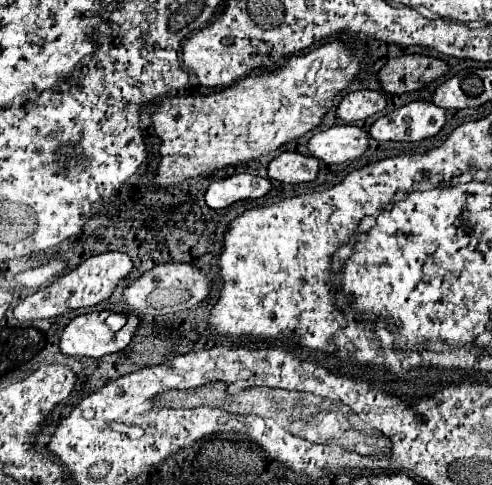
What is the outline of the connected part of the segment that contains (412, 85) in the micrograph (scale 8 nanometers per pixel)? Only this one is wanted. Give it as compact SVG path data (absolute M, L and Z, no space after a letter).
M405 54L391 58L377 72L377 78L385 92L405 94L419 90L425 84L441 78L447 70L449 70L447 64L439 58L431 58L423 54Z

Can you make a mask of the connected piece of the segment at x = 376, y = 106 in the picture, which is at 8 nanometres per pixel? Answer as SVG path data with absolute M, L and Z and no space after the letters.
M357 90L357 92L349 92L343 96L335 114L345 122L357 122L357 120L365 120L365 118L381 112L383 108L385 108L383 92Z

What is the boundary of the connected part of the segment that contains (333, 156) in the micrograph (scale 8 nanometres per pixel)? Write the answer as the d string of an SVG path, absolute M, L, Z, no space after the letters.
M353 124L331 126L329 130L317 132L309 140L311 156L325 164L343 164L359 158L367 150L367 132Z

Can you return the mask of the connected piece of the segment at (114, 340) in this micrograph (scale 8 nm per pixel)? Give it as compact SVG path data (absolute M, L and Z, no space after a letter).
M89 312L75 316L63 330L59 340L59 350L65 356L89 356L89 358L101 358L105 354L113 354L123 350L137 324L139 318L135 314L129 314L127 324L119 332L111 332L105 326L105 318L111 312Z

